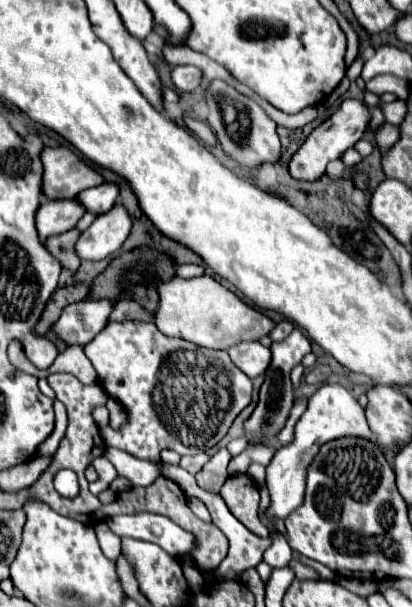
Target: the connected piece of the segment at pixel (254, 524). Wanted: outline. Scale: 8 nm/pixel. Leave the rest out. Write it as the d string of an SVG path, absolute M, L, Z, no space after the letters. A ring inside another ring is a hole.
M231 475L221 487L223 497L229 511L255 535L263 537L263 523L257 517L259 509L259 491L251 477L247 475Z

